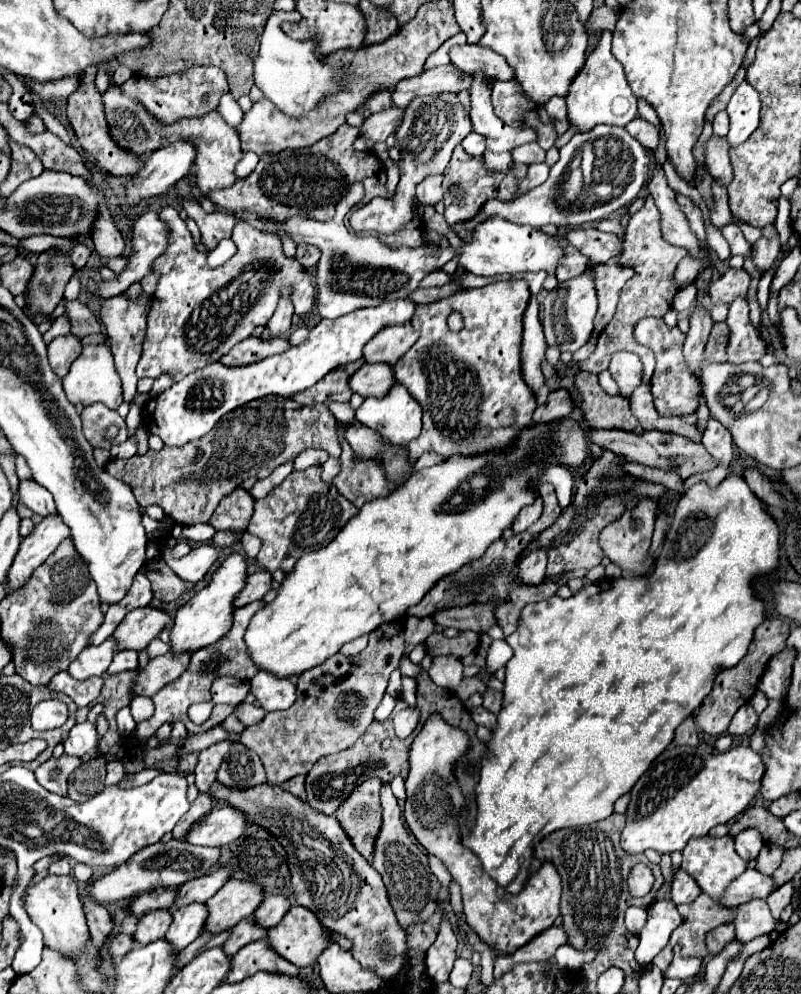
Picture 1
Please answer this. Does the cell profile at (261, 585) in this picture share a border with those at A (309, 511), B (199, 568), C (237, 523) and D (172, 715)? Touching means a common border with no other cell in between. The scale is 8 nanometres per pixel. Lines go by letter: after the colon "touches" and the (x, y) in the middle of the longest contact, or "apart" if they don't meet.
A: touches (264, 570)
B: apart
C: apart
D: touches (247, 604)

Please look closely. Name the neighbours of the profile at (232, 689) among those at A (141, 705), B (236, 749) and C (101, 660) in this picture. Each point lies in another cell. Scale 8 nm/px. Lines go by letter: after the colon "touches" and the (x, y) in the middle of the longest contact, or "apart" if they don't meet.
A: apart
B: apart
C: apart

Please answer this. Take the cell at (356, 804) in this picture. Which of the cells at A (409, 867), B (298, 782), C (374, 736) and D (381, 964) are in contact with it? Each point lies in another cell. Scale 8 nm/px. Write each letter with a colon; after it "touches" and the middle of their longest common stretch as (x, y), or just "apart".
A: touches (381, 823)
B: apart
C: touches (358, 785)
D: touches (350, 840)

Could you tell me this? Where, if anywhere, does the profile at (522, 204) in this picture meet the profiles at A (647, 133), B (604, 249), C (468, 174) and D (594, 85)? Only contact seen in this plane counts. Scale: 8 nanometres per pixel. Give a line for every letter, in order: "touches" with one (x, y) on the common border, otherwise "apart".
A: touches (637, 140)
B: touches (581, 225)
C: touches (481, 208)
D: touches (600, 124)

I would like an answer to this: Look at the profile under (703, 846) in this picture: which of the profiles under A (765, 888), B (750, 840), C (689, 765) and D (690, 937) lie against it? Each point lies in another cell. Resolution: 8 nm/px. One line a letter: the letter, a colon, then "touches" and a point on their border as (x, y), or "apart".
A: touches (730, 882)
B: touches (737, 852)
C: touches (694, 837)
D: touches (710, 897)

